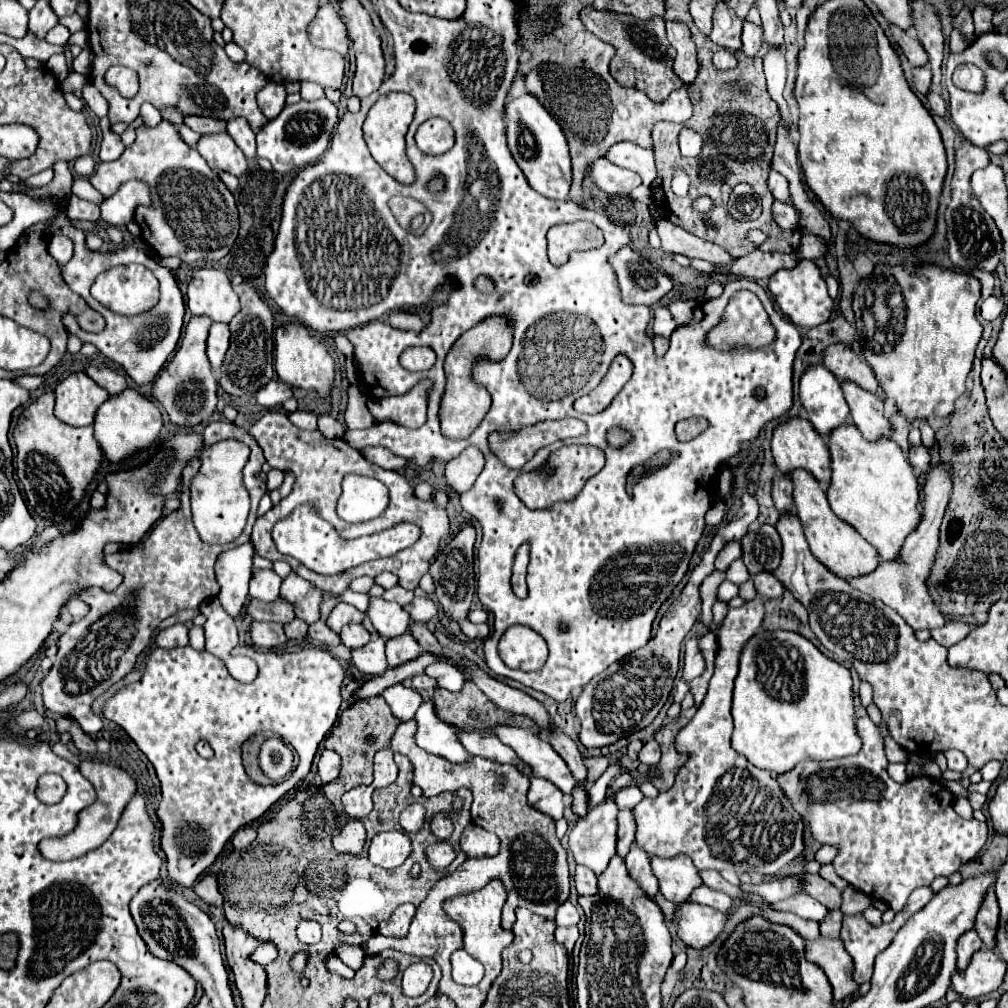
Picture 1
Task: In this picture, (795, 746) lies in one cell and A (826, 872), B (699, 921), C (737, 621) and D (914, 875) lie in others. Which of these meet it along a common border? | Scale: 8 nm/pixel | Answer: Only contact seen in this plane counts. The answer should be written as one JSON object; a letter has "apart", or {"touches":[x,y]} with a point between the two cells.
{"A":"apart","B":"apart","C":{"touches":[732,717]},"D":{"touches":[831,758]}}

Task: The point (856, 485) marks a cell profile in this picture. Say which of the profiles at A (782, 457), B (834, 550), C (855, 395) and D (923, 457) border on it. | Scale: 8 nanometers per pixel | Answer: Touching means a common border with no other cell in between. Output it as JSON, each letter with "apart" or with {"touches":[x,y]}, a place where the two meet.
{"A":{"touches":[830,462]},"B":{"touches":[851,525]},"C":{"touches":[863,436]},"D":{"touches":[911,464]}}

